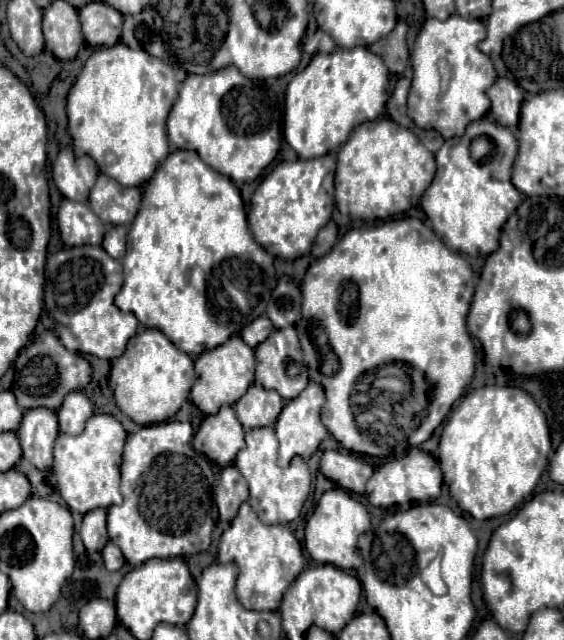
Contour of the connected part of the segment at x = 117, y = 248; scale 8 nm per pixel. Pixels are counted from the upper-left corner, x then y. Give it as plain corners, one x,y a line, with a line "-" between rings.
109,226
105,240
103,240
103,250
115,258
121,260
125,256
125,240
127,240
127,228
125,226

